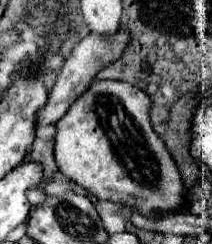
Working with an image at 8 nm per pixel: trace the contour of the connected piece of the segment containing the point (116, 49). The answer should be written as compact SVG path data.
M118 31L110 39L106 39L102 35L86 35L80 43L76 43L72 53L66 57L62 69L56 75L56 83L50 89L44 109L40 109L40 113L36 113L36 127L54 125L68 111L68 107L84 93L84 89L88 89L88 83L92 83L94 75L120 55L120 49L124 49L126 43L128 43L128 33L124 33L124 31Z

